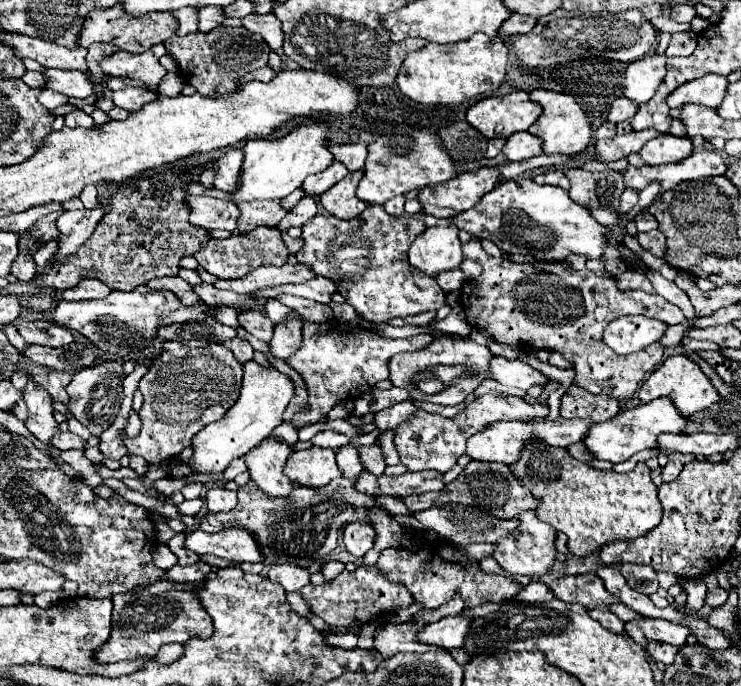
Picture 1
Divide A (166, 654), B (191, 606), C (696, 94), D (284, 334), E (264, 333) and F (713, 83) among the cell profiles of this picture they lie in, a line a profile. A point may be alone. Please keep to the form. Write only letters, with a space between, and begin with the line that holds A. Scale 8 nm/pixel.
A
B
C F
D
E

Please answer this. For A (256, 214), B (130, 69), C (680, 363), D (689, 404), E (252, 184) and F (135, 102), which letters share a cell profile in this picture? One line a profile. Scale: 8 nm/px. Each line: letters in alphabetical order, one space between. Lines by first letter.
A
B
C D
E
F

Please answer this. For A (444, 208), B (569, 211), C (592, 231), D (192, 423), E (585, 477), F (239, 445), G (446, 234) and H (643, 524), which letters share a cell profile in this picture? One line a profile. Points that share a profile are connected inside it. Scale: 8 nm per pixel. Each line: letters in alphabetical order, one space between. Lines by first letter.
A
B C
D
E H
F
G

